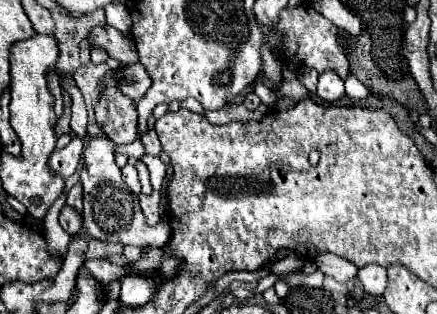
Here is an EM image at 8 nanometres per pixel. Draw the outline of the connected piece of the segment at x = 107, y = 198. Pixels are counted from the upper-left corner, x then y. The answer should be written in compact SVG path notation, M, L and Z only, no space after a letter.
M99 134L89 140L83 150L83 168L79 178L83 184L83 220L91 236L105 242L133 244L139 248L159 246L167 242L167 236L171 236L171 228L167 228L167 222L149 226L141 212L137 194L133 194L121 180L121 168L115 164L115 142L111 138Z

